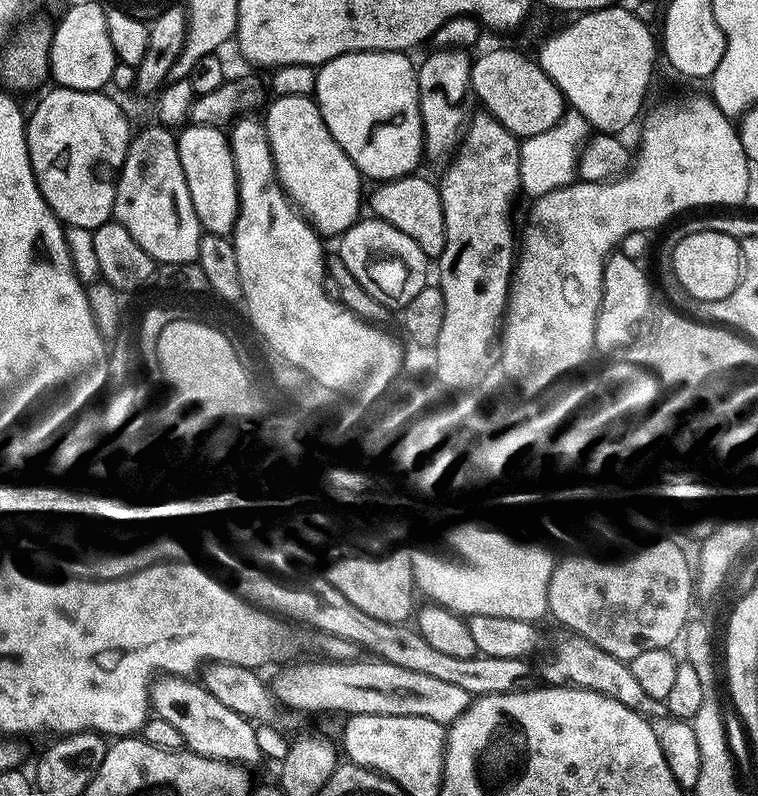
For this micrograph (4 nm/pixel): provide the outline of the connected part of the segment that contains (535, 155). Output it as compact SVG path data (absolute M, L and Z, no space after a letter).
M571 110L565 111L564 117L550 130L543 134L525 136L520 140L520 187L525 193L529 192L532 198L545 196L562 186L573 183L577 179L580 166L580 154L590 135L590 125L582 118L582 114Z

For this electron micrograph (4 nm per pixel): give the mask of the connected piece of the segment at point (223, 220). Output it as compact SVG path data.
M189 123L179 129L176 136L178 162L182 162L182 174L186 174L186 190L190 190L190 202L194 202L194 214L198 214L201 229L209 236L231 237L236 231L236 219L240 209L240 183L234 170L234 154L229 137L214 126L198 126Z

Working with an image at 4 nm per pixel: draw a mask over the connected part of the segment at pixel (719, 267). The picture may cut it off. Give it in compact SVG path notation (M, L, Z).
M714 230L688 232L673 246L670 259L681 289L699 300L721 300L734 294L740 285L740 241L730 234L718 234Z

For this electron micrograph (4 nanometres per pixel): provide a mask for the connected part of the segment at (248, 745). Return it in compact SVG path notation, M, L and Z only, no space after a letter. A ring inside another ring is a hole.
M167 674L155 677L150 689L150 708L154 715L170 722L182 734L187 751L197 752L206 758L225 760L231 764L253 766L252 764L261 763L262 757L256 724L247 720L242 714L230 710L230 706L218 702L218 698L214 698L214 694L210 694L210 690L206 690L203 683L196 681L195 684L194 681L195 679L186 676L170 676Z

